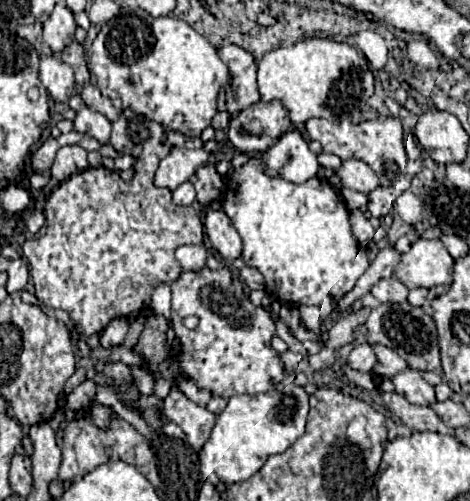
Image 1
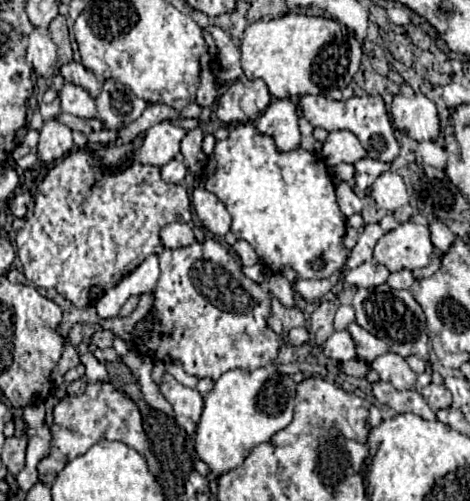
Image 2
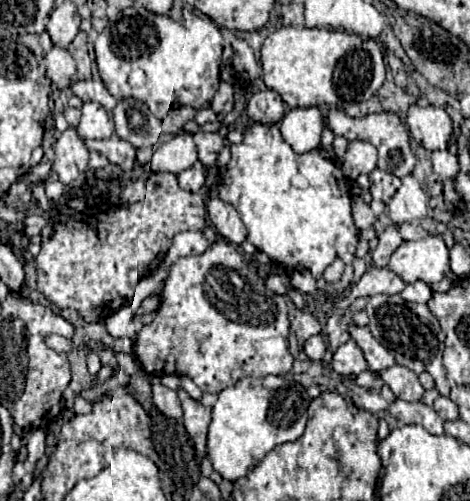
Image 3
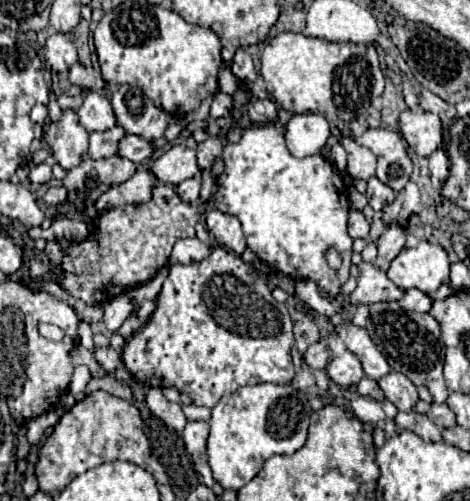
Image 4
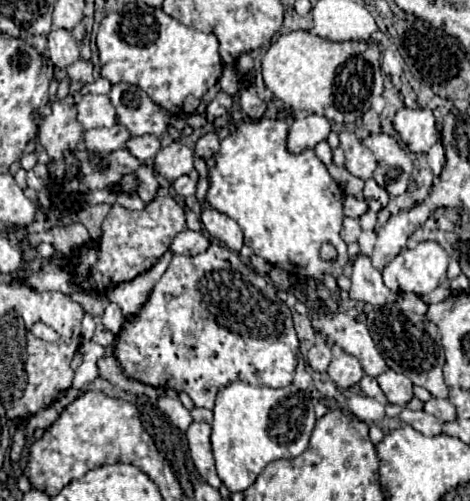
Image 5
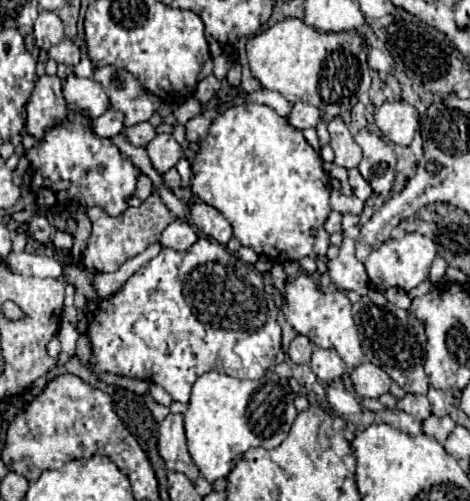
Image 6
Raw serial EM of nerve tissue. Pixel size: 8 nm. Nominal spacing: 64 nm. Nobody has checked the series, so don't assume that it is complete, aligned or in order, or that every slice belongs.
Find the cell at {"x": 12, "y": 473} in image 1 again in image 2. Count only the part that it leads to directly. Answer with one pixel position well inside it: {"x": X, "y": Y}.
{"x": 15, "y": 449}

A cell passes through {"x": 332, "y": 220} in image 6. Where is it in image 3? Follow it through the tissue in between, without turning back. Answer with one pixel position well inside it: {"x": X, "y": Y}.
{"x": 365, "y": 219}

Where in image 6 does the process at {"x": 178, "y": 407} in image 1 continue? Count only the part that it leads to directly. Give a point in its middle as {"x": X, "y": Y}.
{"x": 172, "y": 446}

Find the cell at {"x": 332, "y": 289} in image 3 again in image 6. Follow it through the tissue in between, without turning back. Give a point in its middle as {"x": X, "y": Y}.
{"x": 265, "y": 177}

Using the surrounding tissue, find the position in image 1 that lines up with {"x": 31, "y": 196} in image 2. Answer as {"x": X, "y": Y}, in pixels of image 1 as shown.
{"x": 43, "y": 215}

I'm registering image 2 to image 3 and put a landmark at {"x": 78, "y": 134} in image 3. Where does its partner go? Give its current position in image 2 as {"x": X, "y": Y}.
{"x": 61, "y": 112}

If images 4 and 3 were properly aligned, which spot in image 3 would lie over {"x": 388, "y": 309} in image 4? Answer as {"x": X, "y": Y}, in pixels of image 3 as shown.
{"x": 389, "y": 300}

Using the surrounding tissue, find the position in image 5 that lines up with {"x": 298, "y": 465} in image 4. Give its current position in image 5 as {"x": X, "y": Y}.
{"x": 299, "y": 466}

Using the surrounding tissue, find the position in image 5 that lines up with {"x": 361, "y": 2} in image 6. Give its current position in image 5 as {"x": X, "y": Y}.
{"x": 372, "y": 7}

